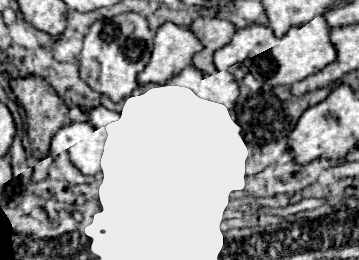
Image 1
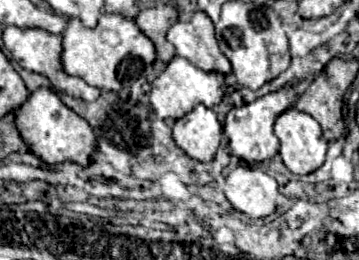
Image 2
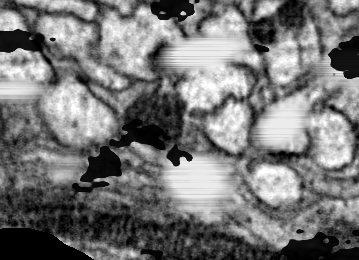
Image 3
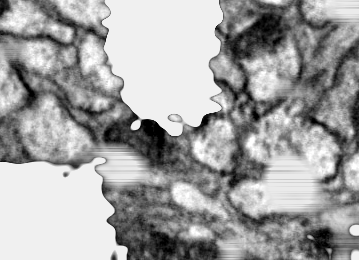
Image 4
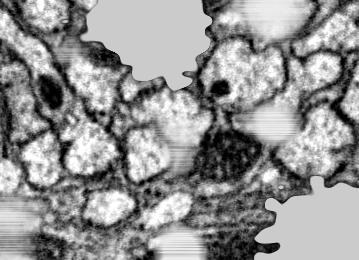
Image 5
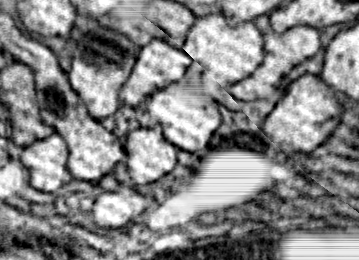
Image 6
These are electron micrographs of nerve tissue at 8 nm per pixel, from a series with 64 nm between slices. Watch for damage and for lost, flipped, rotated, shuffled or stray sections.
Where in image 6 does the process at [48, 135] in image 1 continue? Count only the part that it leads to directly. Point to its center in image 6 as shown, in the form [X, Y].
[17, 83]

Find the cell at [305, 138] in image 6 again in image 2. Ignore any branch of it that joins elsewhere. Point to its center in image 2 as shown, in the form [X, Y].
[53, 133]

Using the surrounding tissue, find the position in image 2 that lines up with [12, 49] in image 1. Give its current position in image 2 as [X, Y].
[354, 34]

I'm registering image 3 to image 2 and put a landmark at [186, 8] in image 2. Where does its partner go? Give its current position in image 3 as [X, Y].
[217, 1]

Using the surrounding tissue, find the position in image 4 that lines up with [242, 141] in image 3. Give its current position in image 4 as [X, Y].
[224, 157]

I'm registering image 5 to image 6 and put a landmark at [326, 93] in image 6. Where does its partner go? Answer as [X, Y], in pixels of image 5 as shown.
[345, 119]

